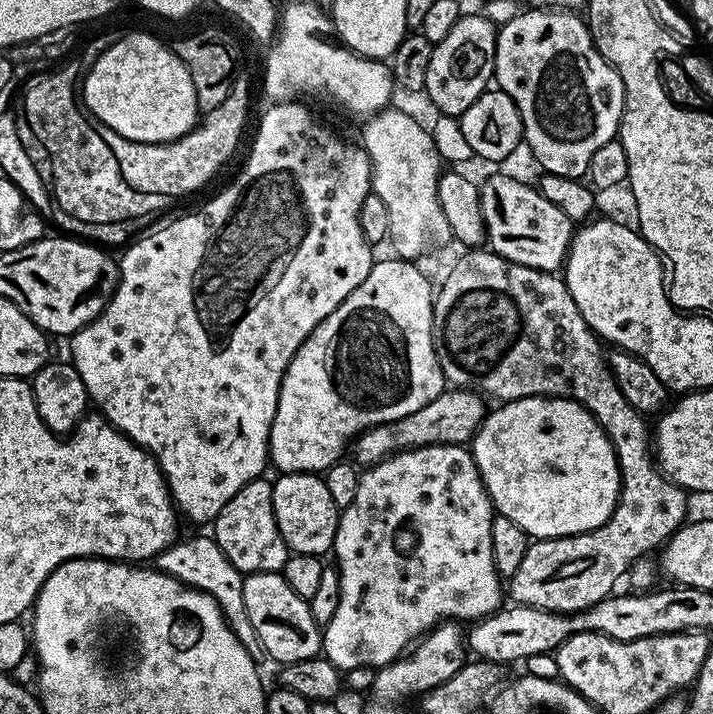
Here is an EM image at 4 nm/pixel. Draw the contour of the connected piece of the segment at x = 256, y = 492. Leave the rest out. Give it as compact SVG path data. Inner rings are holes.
M267 479L251 480L222 510L214 521L214 539L230 562L240 571L279 572L283 573L284 564L290 555L290 549L284 543L278 530L278 522L274 518L274 502L272 501L272 484Z

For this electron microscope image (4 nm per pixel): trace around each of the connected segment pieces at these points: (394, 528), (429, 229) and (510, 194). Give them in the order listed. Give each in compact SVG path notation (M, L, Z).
M431 444L421 448L410 448L407 452L395 452L379 460L377 464L365 467L360 472L358 494L354 494L354 502L340 512L340 524L336 528L334 545L334 567L340 573L340 593L338 594L338 610L334 610L334 618L322 628L322 656L329 660L335 668L349 672L355 668L381 669L392 664L399 656L404 655L417 643L419 637L429 633L441 622L475 622L492 615L501 607L500 584L502 577L496 573L494 554L492 553L492 518L494 509L492 499L480 477L478 466L474 462L471 451L462 444Z
M388 107L365 121L365 128L360 138L361 145L371 162L371 191L382 198L388 210L388 235L399 259L419 259L430 248L430 242L436 246L450 244L452 231L446 216L442 213L440 200L437 199L437 182L442 171L438 148L434 144L433 133L424 130L414 121L412 116L402 113L396 108Z
M492 176L479 185L484 230L491 251L539 272L559 273L572 245L574 222L540 192L512 176Z

